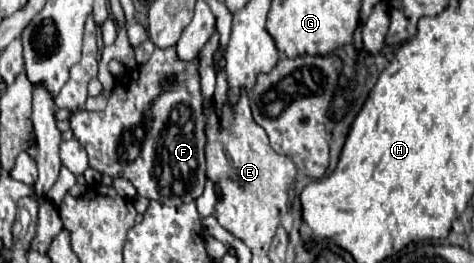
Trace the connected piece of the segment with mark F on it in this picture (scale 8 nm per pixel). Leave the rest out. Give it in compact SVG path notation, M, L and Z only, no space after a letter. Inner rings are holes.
M175 46L155 48L149 62L137 68L137 82L135 70L127 72L119 82L115 82L103 112L71 112L69 124L75 138L87 150L89 166L101 174L109 174L111 178L127 178L137 188L139 196L163 202L167 206L181 206L203 194L207 136L199 82L199 58L185 62L175 54Z

